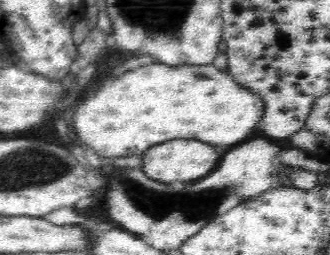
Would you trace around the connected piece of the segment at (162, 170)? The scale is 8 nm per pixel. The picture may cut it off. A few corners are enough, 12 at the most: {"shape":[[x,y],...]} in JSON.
{"shape":[[174,139],[144,152],[150,179],[187,184],[219,164],[215,146]]}

